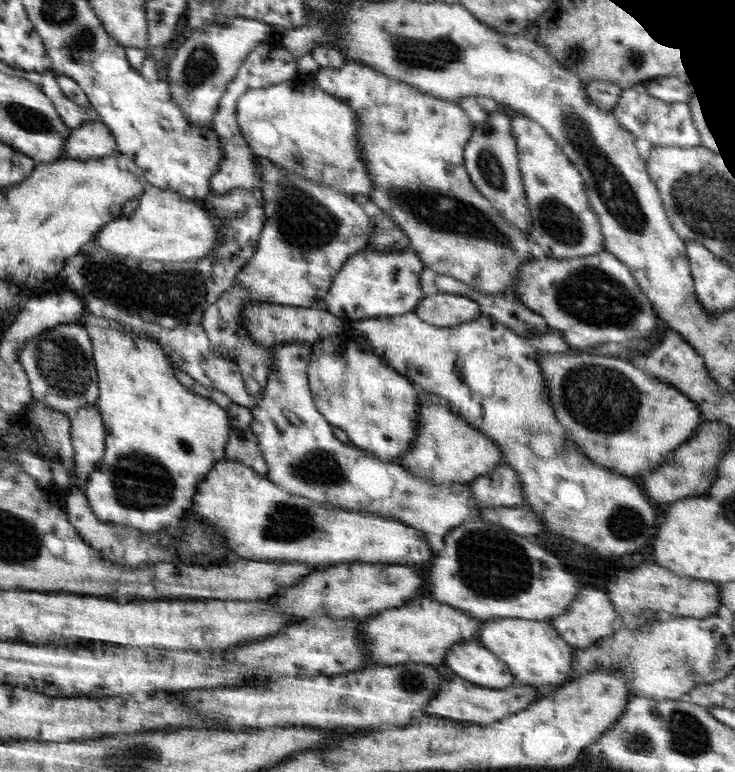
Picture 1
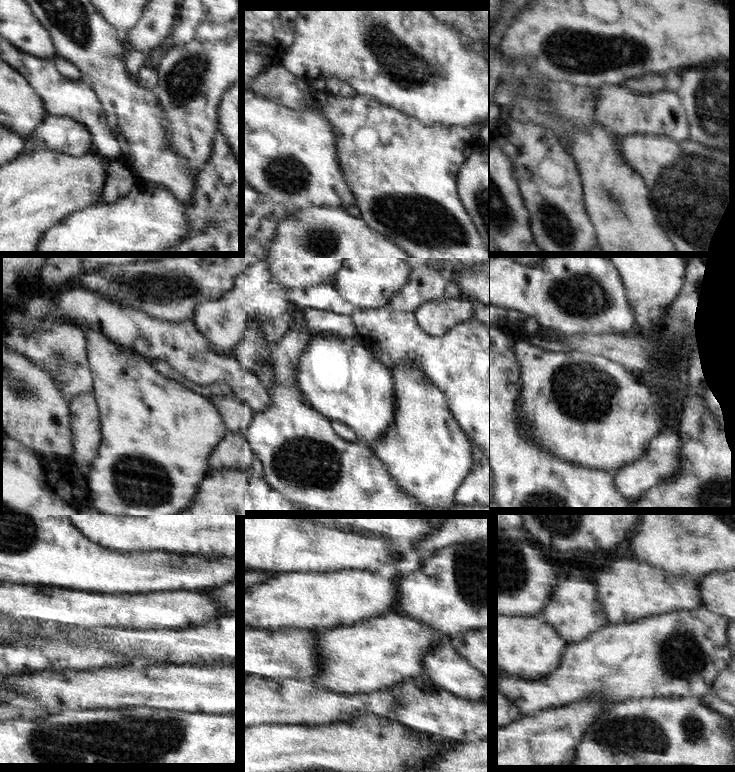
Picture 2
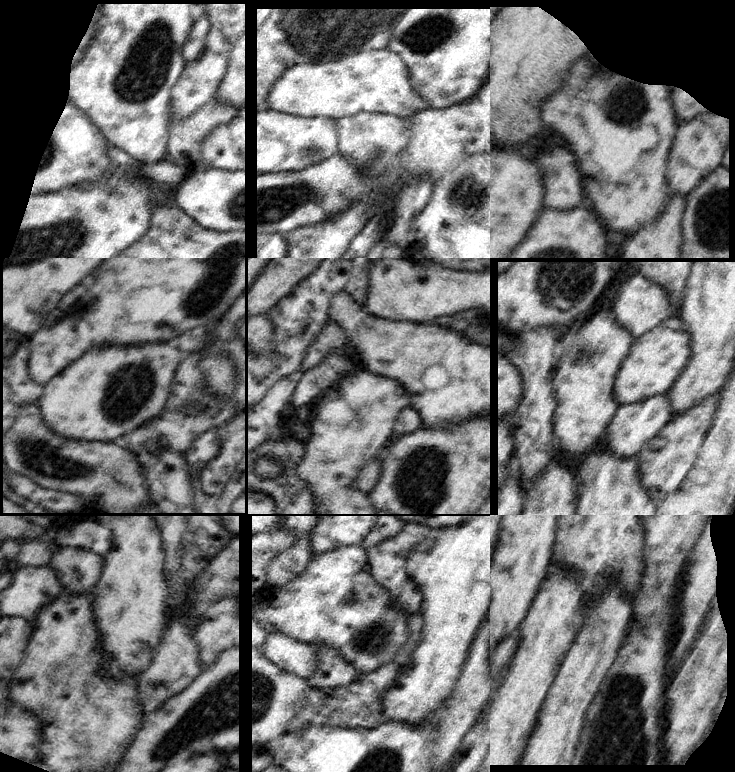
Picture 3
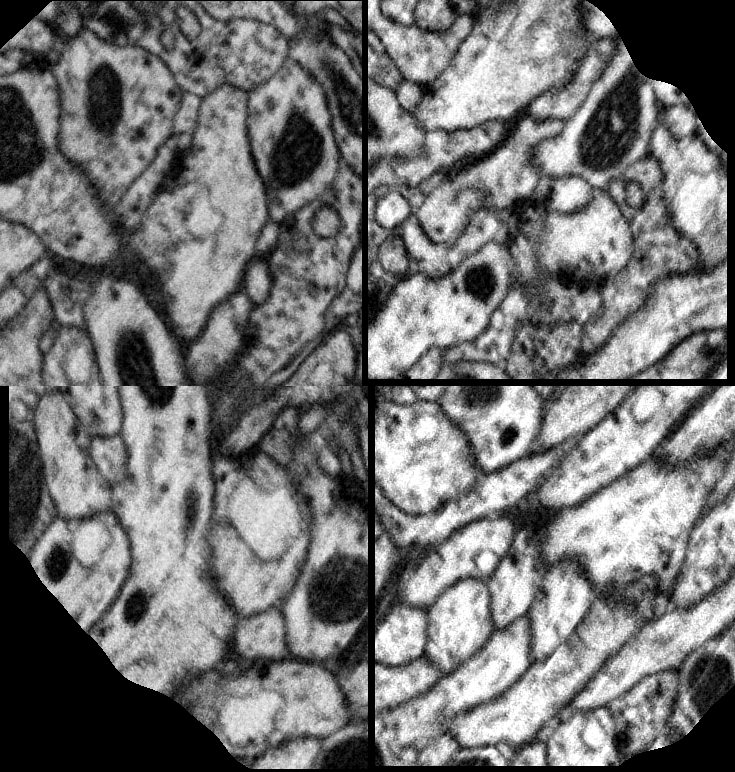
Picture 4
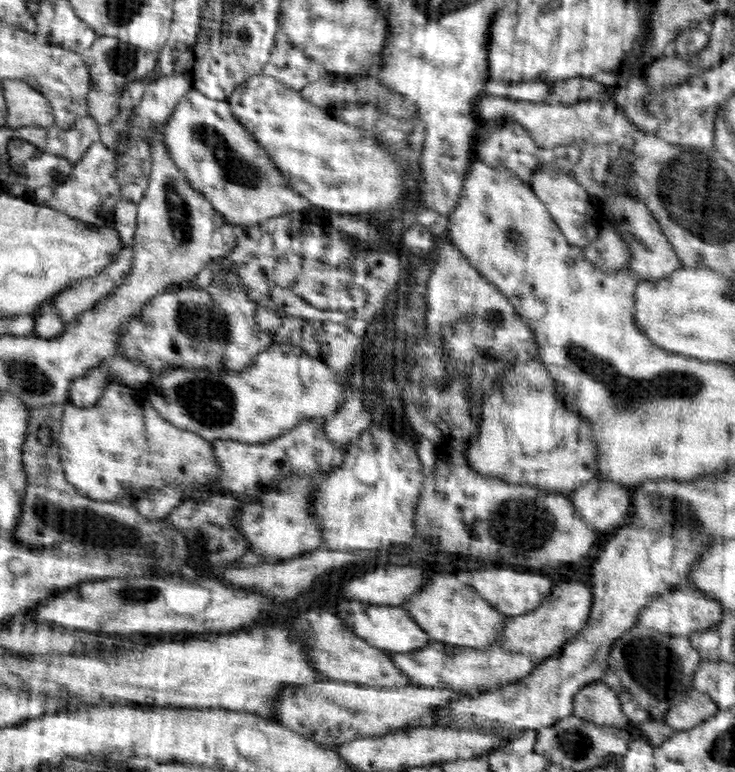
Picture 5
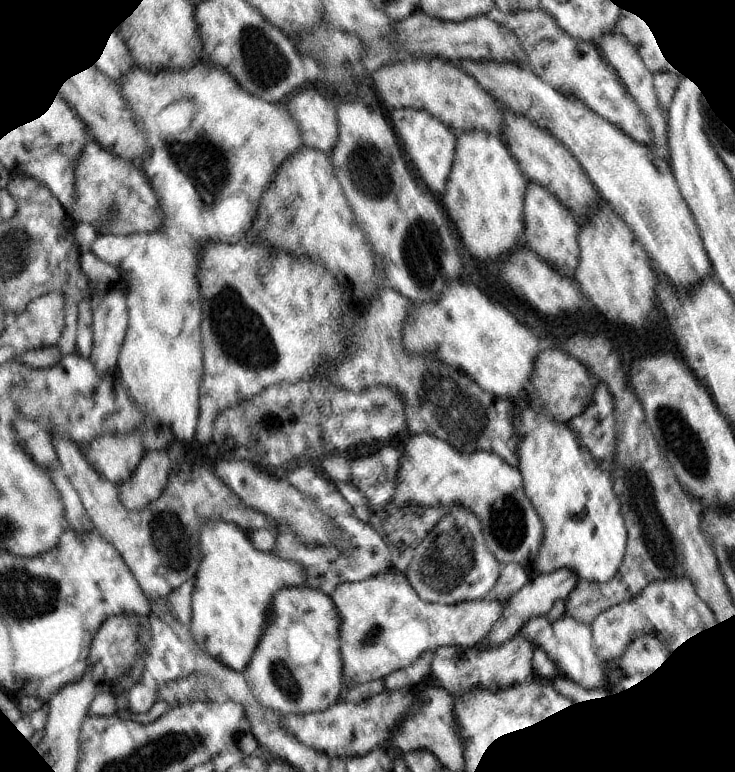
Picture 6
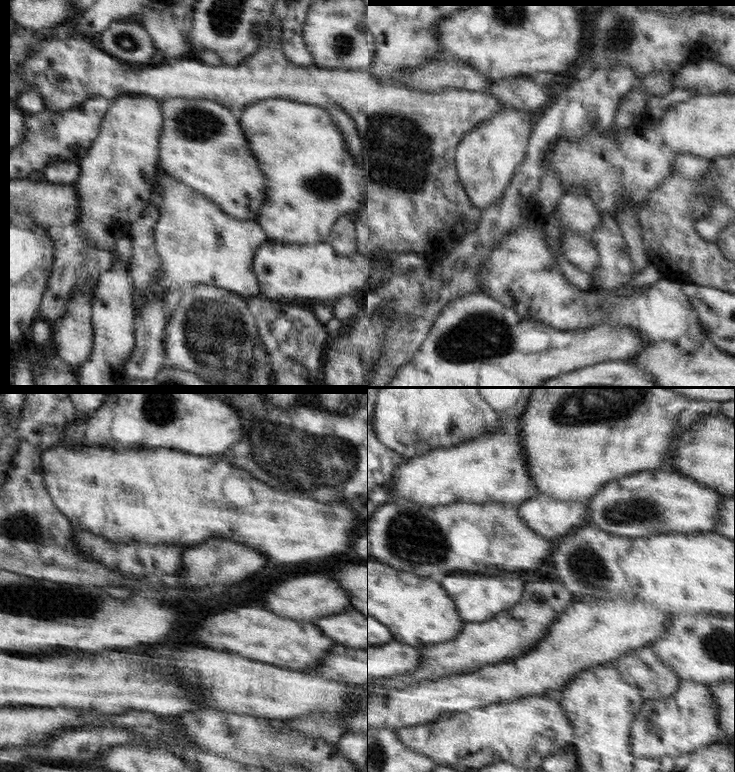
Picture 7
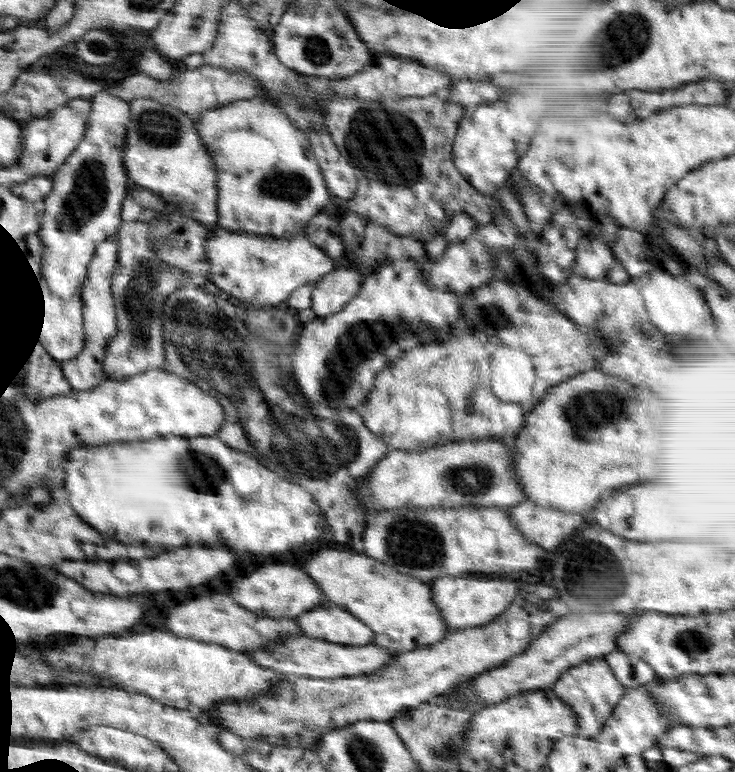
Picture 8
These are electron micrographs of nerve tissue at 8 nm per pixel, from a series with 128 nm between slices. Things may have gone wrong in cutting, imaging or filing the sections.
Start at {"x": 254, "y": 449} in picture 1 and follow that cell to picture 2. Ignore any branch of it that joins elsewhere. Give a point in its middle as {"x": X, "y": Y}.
{"x": 234, "y": 450}

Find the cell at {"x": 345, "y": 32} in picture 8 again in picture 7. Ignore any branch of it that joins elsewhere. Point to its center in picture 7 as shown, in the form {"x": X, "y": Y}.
{"x": 339, "y": 30}

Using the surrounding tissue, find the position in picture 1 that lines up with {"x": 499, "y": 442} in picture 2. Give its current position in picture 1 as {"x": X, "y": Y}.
{"x": 505, "y": 447}

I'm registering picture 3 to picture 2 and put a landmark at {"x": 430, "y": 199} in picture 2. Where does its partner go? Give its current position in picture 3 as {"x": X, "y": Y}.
{"x": 207, "y": 254}

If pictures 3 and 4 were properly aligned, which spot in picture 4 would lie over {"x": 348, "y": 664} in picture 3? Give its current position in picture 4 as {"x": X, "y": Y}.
{"x": 606, "y": 251}

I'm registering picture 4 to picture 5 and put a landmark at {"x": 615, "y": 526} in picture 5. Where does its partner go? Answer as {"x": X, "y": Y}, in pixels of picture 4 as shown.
{"x": 286, "y": 656}

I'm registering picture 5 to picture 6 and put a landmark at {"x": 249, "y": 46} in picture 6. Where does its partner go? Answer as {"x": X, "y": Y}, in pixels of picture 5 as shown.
{"x": 687, "y": 510}

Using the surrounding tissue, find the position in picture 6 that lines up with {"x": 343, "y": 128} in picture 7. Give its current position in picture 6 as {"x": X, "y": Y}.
{"x": 201, "y": 594}

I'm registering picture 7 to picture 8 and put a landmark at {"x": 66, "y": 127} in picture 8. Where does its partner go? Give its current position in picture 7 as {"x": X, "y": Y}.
{"x": 86, "y": 118}

